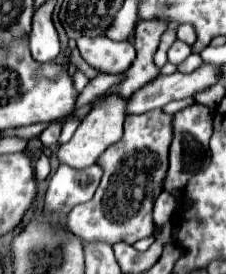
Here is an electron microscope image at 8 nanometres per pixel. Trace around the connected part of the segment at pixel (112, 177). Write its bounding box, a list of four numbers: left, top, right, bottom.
[67,109,173,245]

